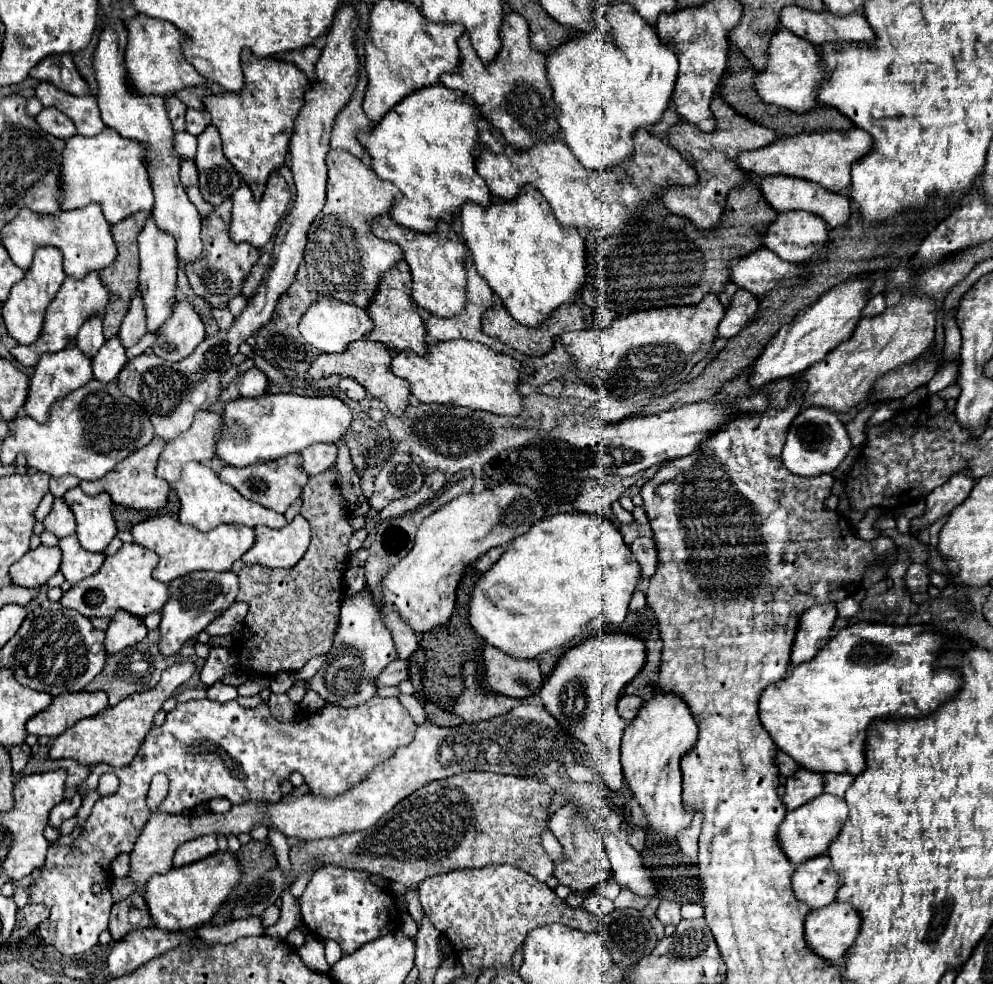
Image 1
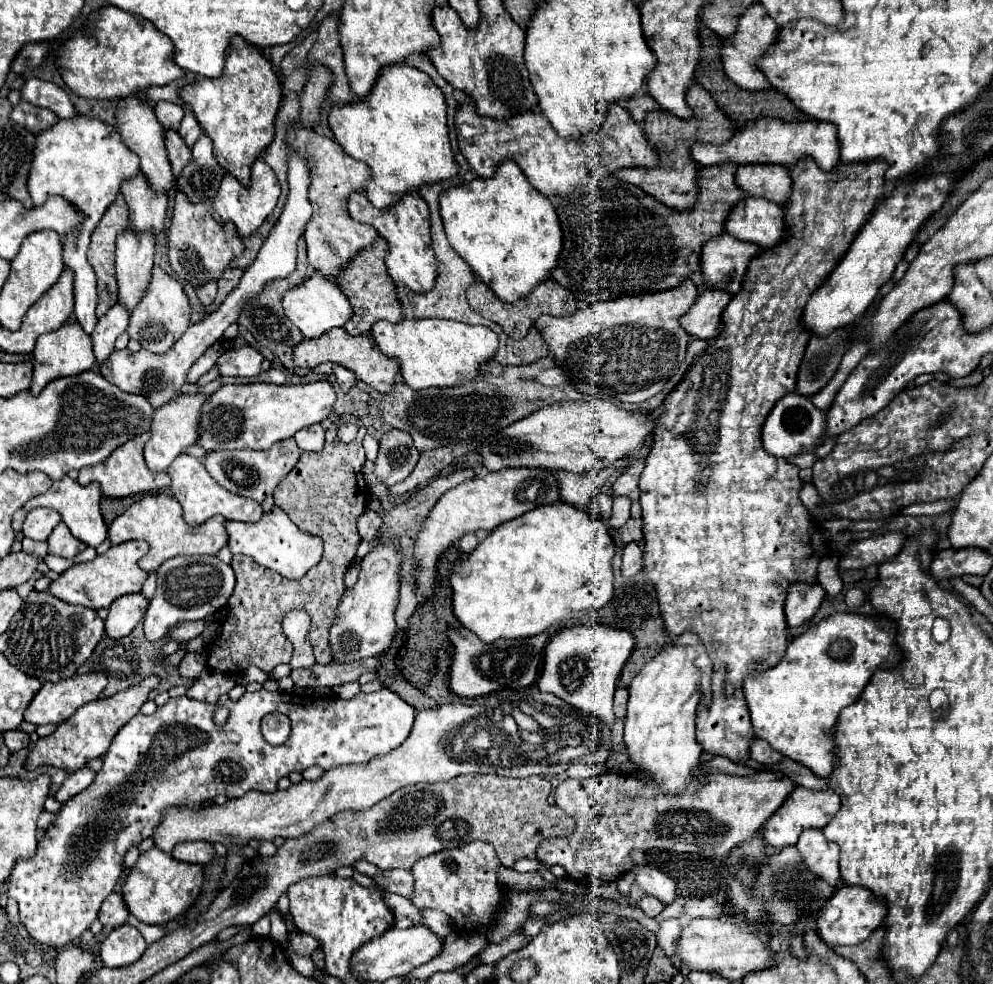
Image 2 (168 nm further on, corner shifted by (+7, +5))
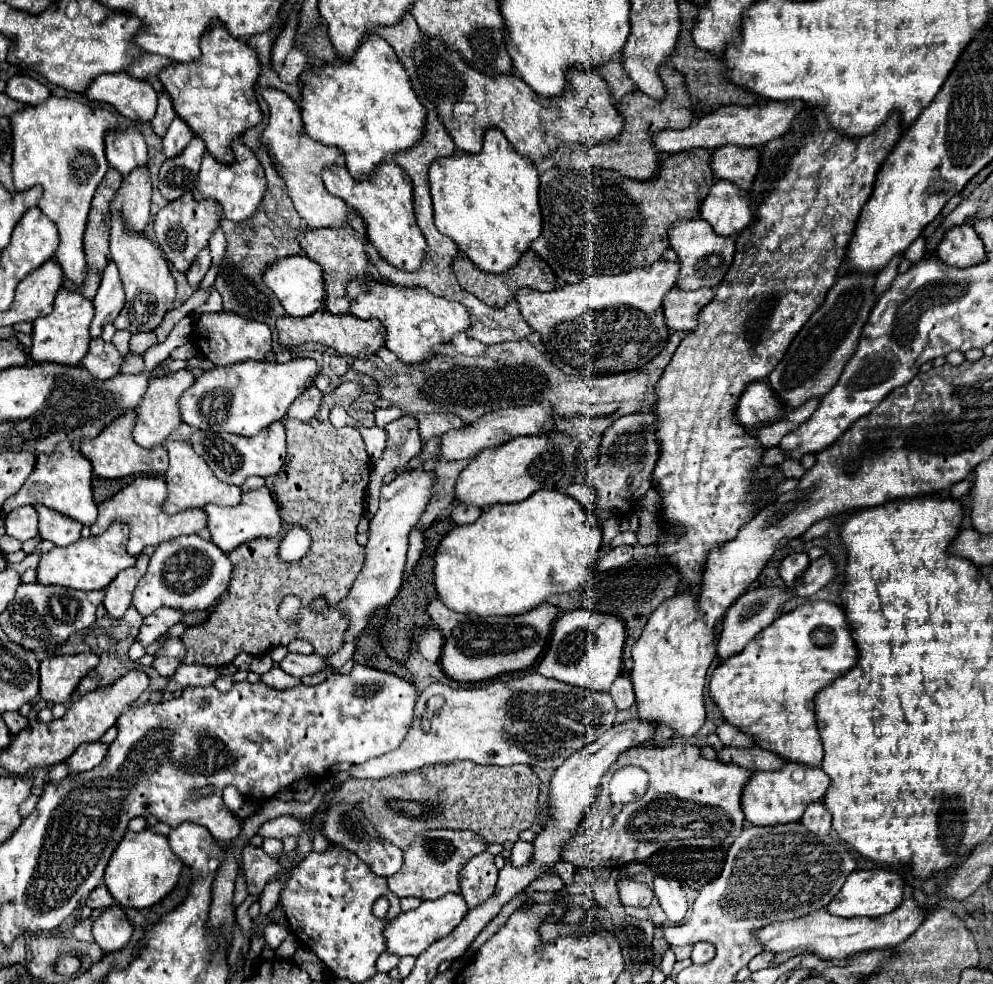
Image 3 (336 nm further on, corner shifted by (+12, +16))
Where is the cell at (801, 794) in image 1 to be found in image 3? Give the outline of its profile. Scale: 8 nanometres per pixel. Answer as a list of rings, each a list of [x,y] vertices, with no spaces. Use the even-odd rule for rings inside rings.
[[[678,742],[674,746],[642,744],[632,748],[624,752],[616,764],[612,764],[608,774],[604,774],[596,802],[584,812],[576,836],[572,836],[572,840],[564,846],[562,860],[576,868],[622,868],[630,862],[644,862],[658,850],[700,846],[700,866],[710,862],[710,866],[714,864],[720,868],[730,844],[744,828],[740,796],[750,774],[752,772],[744,768],[702,758],[700,748],[690,742]],[[626,764],[644,768],[650,776],[650,786],[638,802],[610,810],[606,782]]]

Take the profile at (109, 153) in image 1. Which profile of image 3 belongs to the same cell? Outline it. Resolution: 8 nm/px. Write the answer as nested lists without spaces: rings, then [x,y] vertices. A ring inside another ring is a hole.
[[[50,96],[46,102],[26,106],[10,114],[12,126],[12,176],[18,192],[30,186],[42,186],[44,194],[38,208],[56,222],[60,246],[56,250],[58,262],[74,284],[82,286],[86,276],[86,258],[82,236],[90,212],[90,200],[108,170],[104,154],[106,130],[114,128],[116,116],[106,108],[92,108],[84,102]]]

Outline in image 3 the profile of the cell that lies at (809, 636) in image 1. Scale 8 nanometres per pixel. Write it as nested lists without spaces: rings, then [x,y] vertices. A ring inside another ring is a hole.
[[[790,552],[778,566],[778,574],[784,580],[786,586],[792,586],[796,582],[796,576],[808,566],[808,556],[804,552]]]

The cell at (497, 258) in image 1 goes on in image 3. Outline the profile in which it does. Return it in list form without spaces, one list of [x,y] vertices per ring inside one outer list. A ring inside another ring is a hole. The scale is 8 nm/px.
[[[488,128],[478,154],[436,158],[428,170],[434,224],[484,272],[504,272],[540,234],[538,170],[524,160],[498,128]]]

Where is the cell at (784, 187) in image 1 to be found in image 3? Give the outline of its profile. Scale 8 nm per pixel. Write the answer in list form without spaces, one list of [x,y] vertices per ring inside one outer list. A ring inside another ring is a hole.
[[[732,144],[720,146],[712,152],[712,174],[714,178],[728,180],[748,190],[760,164],[758,148],[736,148]]]

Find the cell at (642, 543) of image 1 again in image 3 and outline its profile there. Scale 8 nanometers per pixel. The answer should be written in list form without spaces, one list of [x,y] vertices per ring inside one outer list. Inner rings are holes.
[[[616,546],[616,548],[610,548],[606,554],[602,554],[596,560],[594,568],[600,570],[600,572],[604,572],[604,570],[612,570],[616,566],[622,566],[628,560],[632,560],[632,552],[634,552],[632,546]]]

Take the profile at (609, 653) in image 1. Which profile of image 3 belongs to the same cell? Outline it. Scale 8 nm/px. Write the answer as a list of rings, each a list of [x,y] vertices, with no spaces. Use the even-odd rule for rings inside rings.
[[[588,608],[562,612],[562,616],[554,622],[550,646],[538,664],[538,672],[546,678],[556,678],[582,688],[610,690],[612,682],[620,674],[624,642],[626,626],[612,614],[602,614]]]

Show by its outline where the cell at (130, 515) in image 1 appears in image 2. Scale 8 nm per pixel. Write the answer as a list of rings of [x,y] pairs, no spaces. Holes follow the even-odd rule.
[[[133,495],[133,497],[125,497],[125,499],[107,499],[103,497],[101,499],[101,513],[103,513],[103,519],[105,523],[113,523],[115,517],[119,517],[121,513],[125,513],[127,507],[131,507],[133,503],[137,503],[141,499],[141,495]]]

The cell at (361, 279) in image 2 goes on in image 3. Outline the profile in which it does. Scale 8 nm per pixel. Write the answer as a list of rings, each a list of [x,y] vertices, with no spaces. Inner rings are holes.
[[[350,214],[342,228],[306,228],[296,230],[296,238],[302,246],[302,252],[320,264],[324,276],[324,290],[326,290],[326,310],[332,314],[346,314],[348,312],[348,296],[346,284],[352,276],[368,276],[368,256],[364,252],[366,246],[366,226],[358,214]]]

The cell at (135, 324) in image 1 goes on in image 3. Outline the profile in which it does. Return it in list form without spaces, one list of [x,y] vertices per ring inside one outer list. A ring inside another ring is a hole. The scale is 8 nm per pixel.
[[[148,166],[134,168],[132,174],[126,174],[110,210],[120,210],[126,218],[128,228],[144,232],[150,216],[150,196],[152,196],[152,180]]]

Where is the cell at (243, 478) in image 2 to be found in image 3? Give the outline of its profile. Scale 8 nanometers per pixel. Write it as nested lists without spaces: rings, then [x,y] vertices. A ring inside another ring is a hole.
[[[282,422],[270,424],[268,428],[260,430],[252,438],[244,438],[244,436],[236,436],[228,432],[196,430],[190,436],[190,444],[196,450],[196,454],[206,460],[206,464],[210,466],[210,470],[216,474],[218,480],[226,484],[234,484],[234,486],[240,486],[248,476],[266,478],[266,476],[278,474],[286,458],[286,434],[284,434]]]

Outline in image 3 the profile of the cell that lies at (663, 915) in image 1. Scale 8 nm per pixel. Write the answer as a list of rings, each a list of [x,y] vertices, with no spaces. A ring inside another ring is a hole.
[[[632,878],[616,880],[616,886],[618,886],[618,892],[620,892],[620,902],[624,906],[648,908],[650,902],[652,902],[652,898],[654,898],[654,892],[646,884],[636,882]]]

